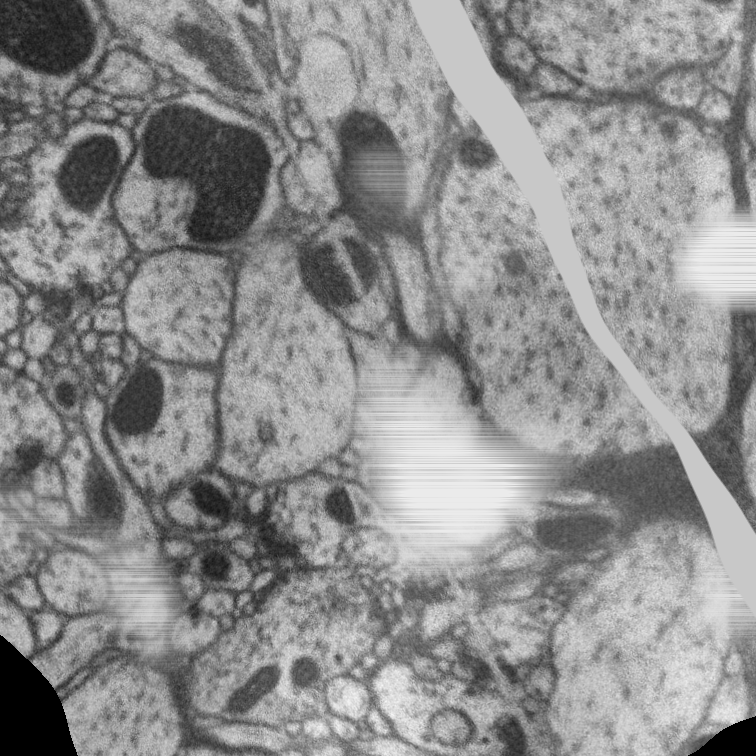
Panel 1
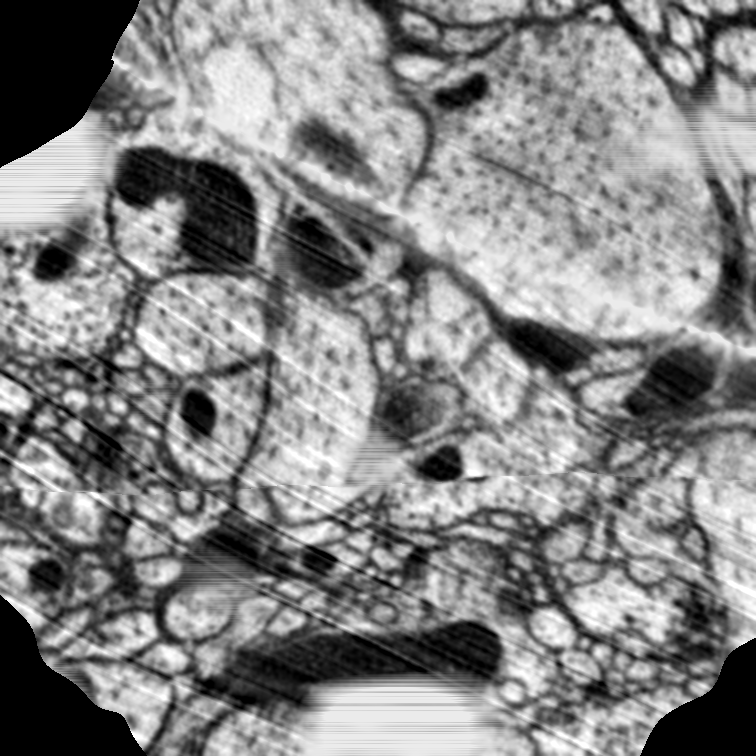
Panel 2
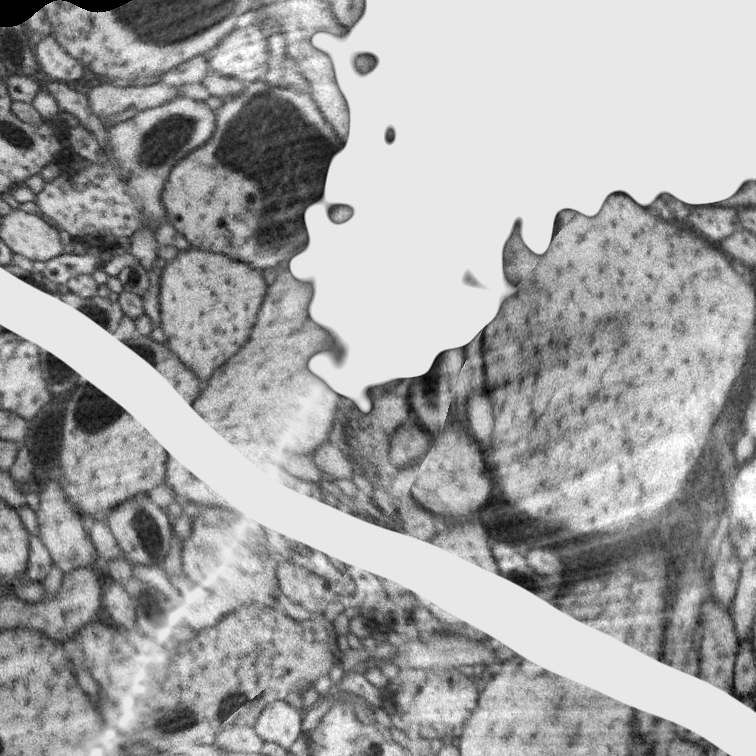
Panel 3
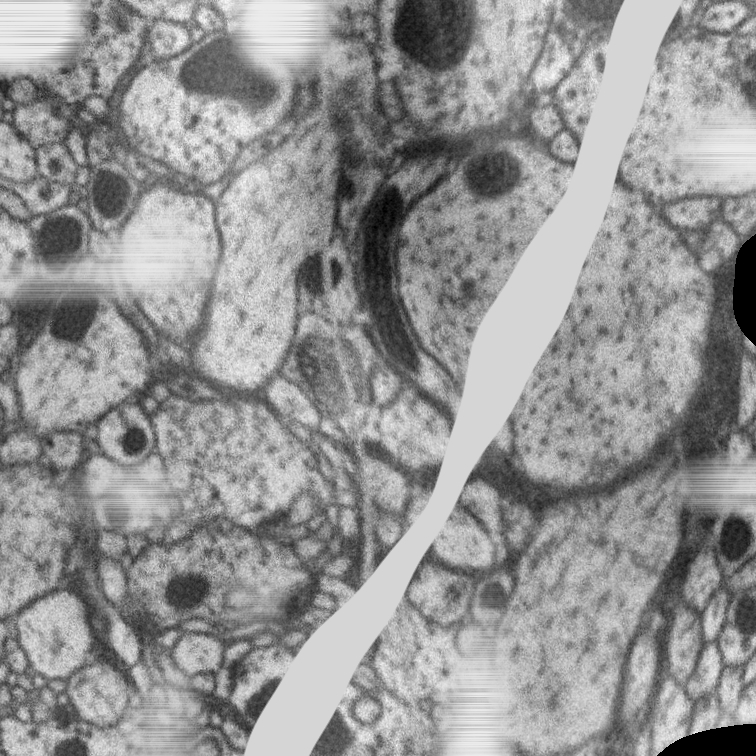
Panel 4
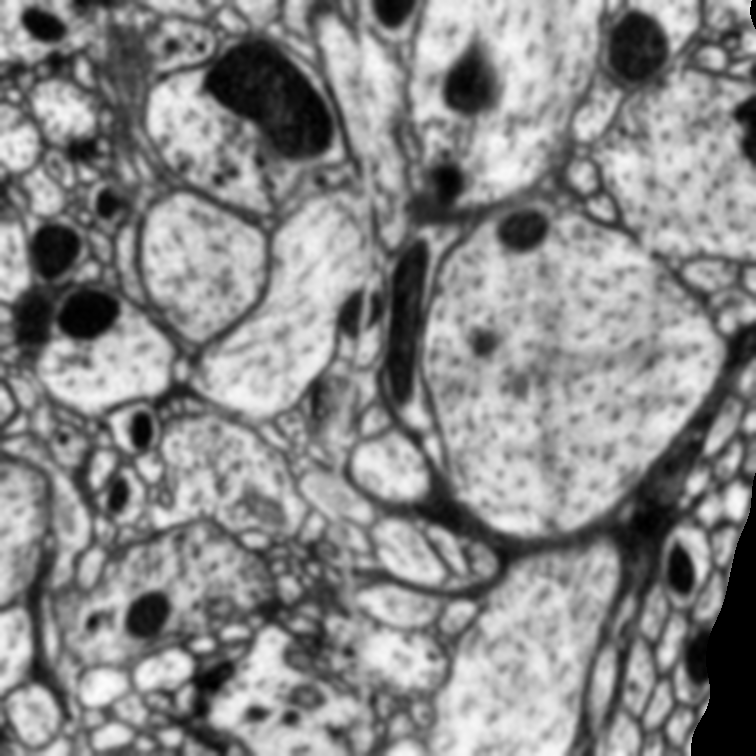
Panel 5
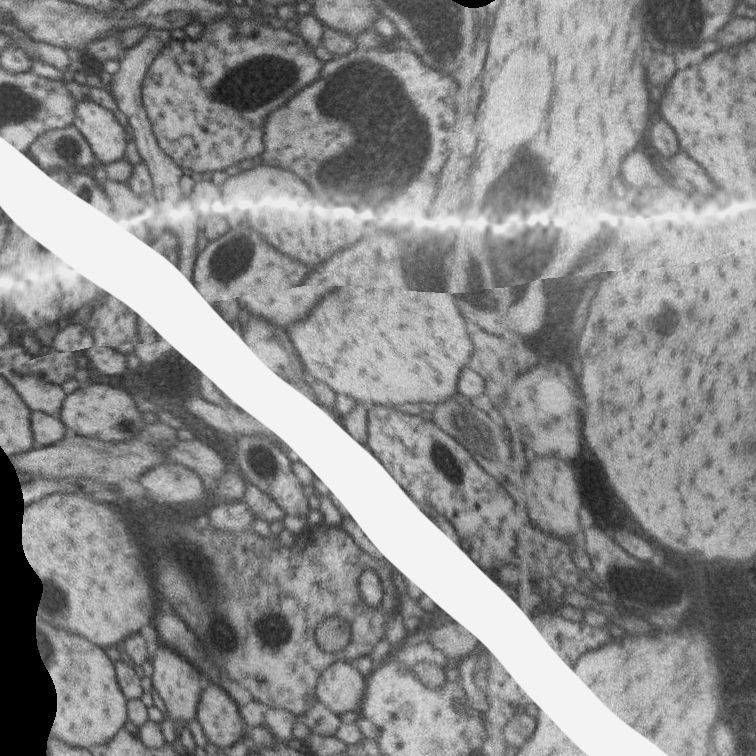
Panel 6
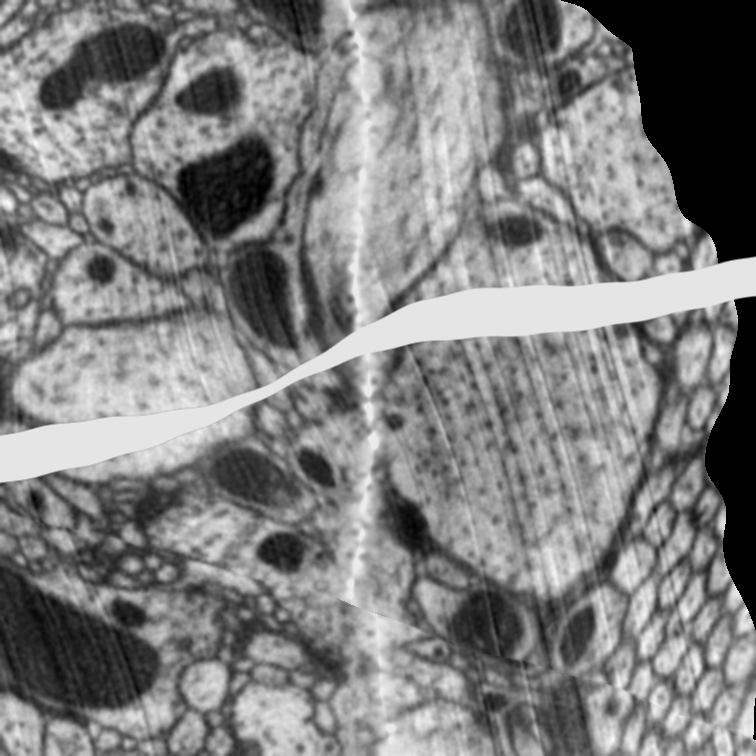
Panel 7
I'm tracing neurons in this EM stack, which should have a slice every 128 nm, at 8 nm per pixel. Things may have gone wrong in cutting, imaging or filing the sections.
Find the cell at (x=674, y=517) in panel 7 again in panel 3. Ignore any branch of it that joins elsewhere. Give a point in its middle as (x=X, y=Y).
(x=754, y=505)

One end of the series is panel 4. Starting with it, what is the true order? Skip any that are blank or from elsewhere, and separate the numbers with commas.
4, 5, 3, 1, 6, 2, 7

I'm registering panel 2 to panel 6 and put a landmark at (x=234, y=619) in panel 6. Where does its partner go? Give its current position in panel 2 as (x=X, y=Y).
(x=429, y=671)

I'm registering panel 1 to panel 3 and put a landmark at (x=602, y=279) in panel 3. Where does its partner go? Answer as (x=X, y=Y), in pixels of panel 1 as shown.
(x=577, y=192)

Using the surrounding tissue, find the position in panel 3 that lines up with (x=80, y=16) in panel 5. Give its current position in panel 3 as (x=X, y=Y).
(x=64, y=132)

